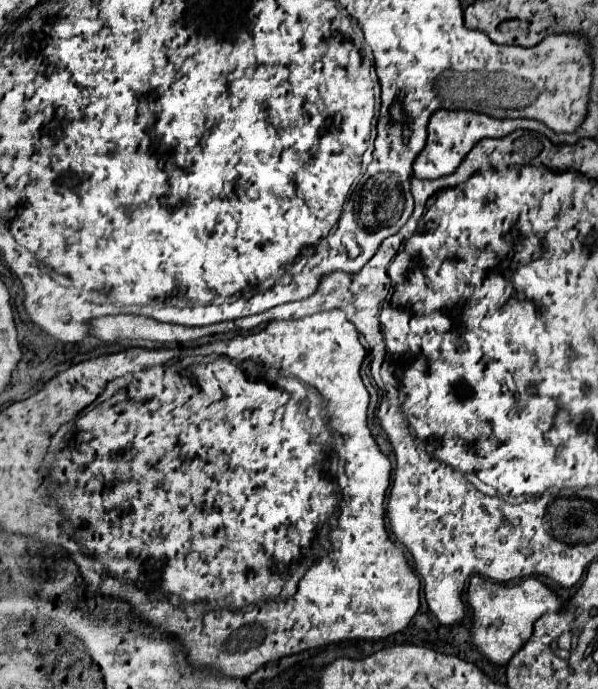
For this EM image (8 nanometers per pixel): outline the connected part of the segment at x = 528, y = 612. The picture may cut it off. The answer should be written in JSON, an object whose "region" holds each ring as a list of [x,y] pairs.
{"region":[[[473,576],[467,590],[467,602],[473,610],[473,644],[495,664],[505,664],[533,632],[535,620],[545,612],[563,608],[563,600],[541,580],[527,578],[519,584],[497,584],[483,576]]]}

